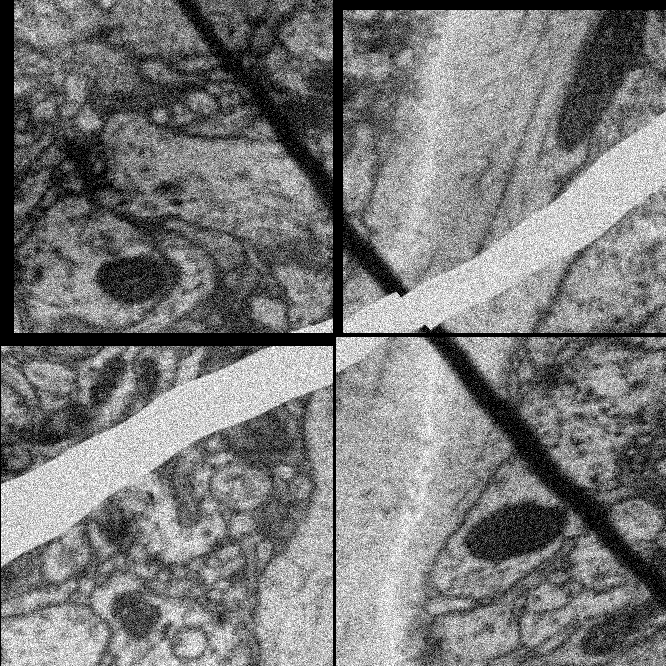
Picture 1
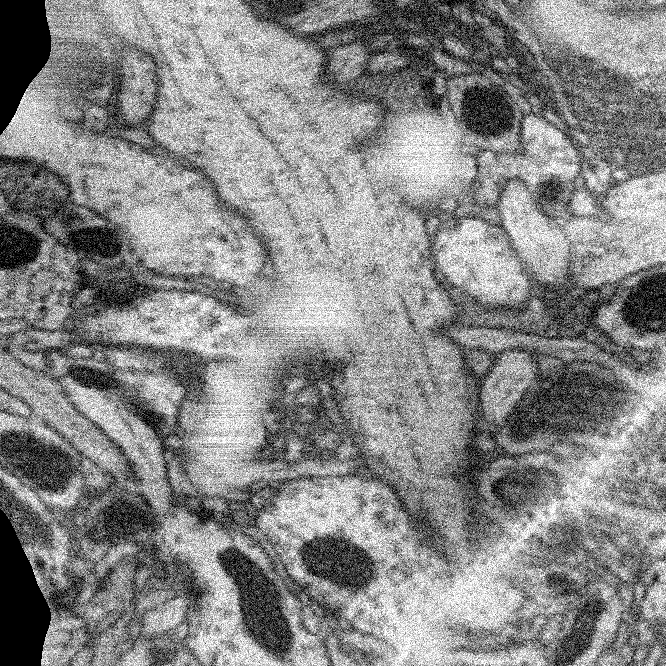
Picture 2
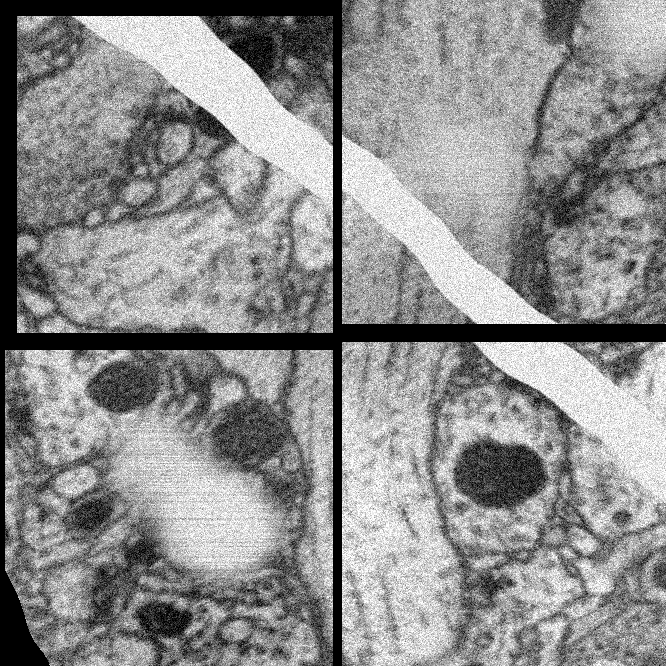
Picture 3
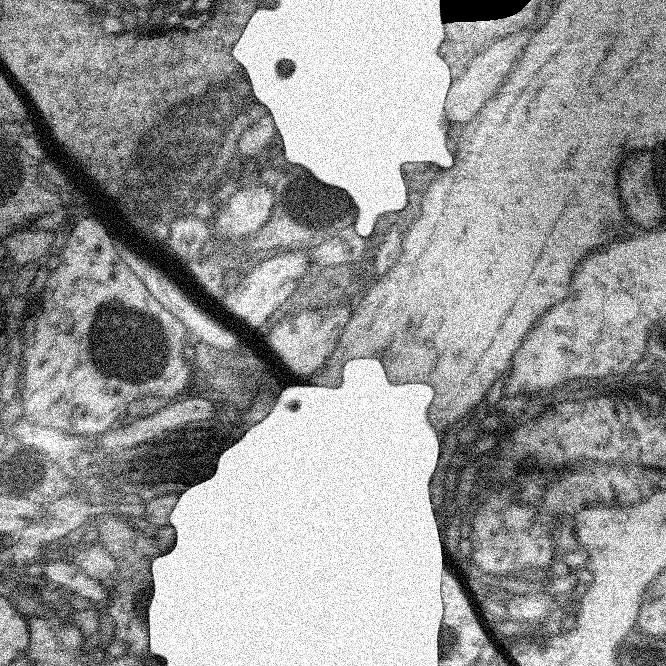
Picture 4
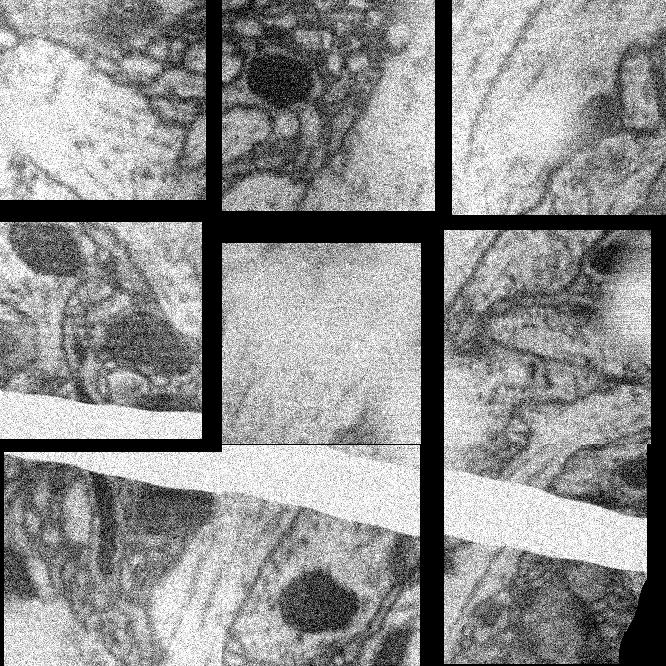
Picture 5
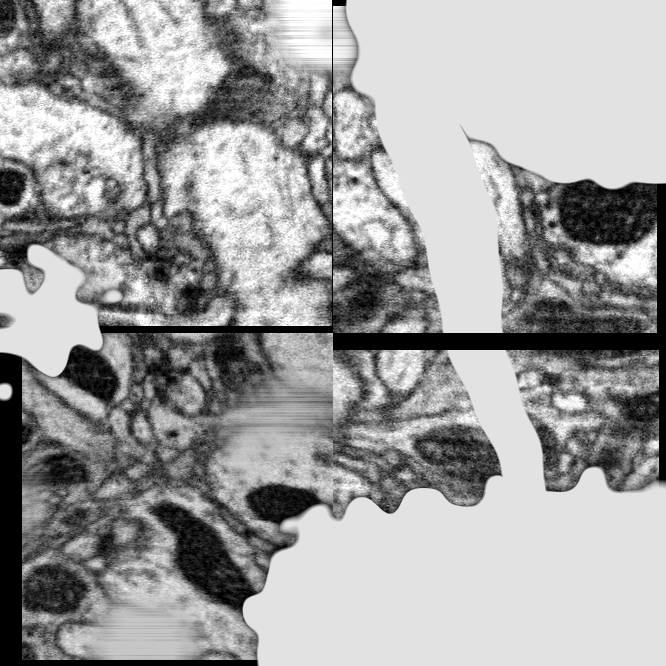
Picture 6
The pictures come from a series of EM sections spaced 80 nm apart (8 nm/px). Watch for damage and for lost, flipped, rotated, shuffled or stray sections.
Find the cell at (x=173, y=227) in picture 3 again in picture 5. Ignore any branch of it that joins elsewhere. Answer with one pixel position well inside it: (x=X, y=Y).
(x=96, y=133)

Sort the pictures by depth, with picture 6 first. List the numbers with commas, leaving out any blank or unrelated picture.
6, 2, 4, 5, 3, 1

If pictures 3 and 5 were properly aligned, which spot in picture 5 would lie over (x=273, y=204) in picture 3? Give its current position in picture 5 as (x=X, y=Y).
(x=236, y=162)

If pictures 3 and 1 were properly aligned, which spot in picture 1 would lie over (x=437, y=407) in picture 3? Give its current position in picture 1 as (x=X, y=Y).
(x=495, y=469)

